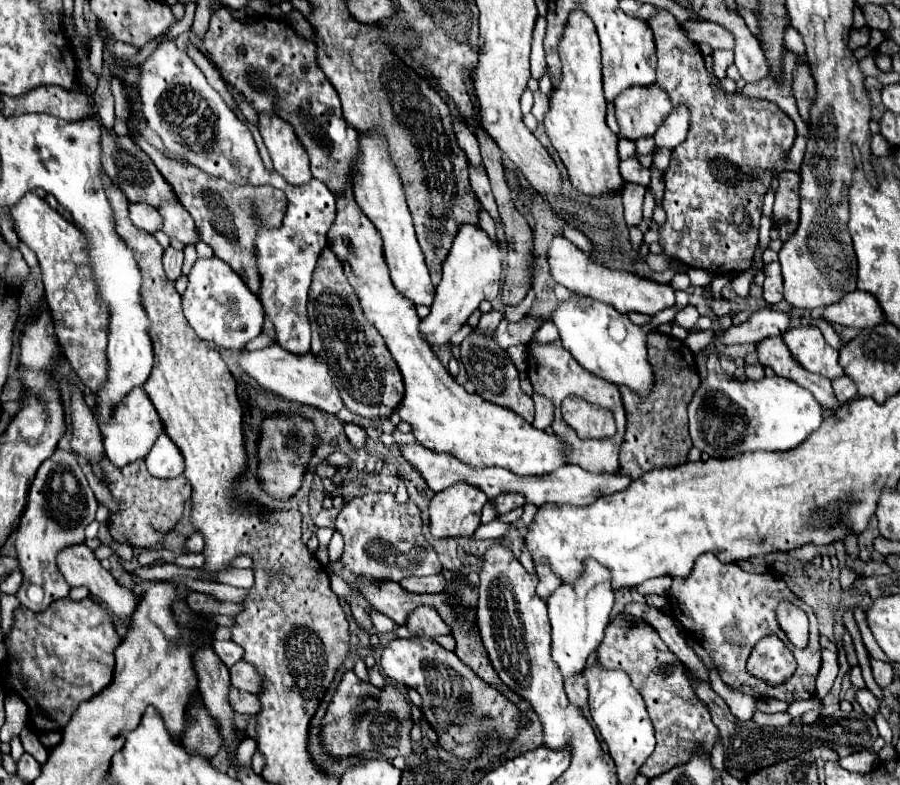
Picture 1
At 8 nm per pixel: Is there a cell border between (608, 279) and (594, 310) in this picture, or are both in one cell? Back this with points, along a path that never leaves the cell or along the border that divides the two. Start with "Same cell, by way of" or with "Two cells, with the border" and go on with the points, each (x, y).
Two cells, with the border (580, 294), (609, 303), (619, 313), (628, 315)

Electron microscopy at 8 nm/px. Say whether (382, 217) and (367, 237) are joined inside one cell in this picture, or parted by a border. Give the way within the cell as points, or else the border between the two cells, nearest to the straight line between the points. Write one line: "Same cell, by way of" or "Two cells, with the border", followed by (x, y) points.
Two cells, with the border (351, 185), (356, 204), (375, 226), (383, 240), (383, 253), (395, 289), (413, 303)

